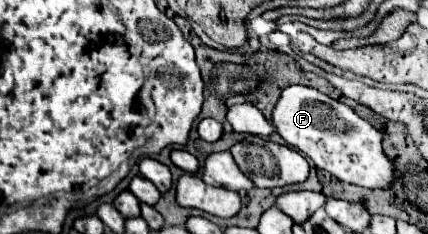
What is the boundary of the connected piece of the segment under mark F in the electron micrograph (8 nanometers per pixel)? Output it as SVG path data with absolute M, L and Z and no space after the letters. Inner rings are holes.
M290 85L274 105L272 123L276 133L290 147L308 155L316 167L336 175L340 181L368 189L390 187L394 175L392 163L382 151L382 133L358 117L348 105L330 99L314 87Z

